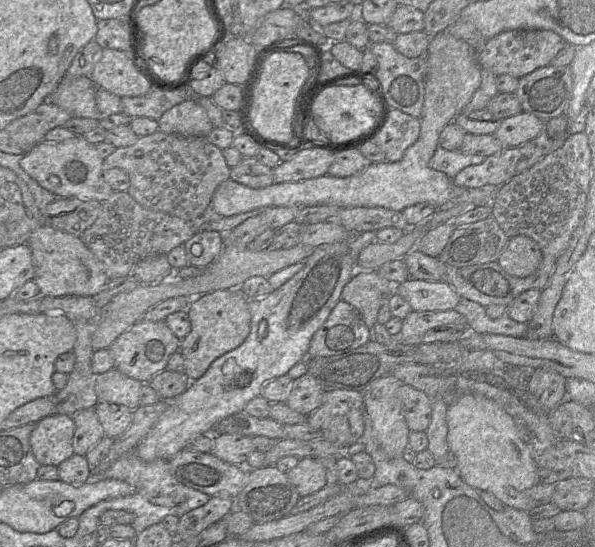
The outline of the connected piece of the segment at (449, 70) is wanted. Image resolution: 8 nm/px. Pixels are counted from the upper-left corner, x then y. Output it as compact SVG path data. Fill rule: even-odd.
M448 31L439 32L430 38L427 49L420 134L417 141L405 150L400 161L371 163L363 171L348 177L326 174L299 182L274 183L260 189L253 189L228 179L215 190L208 214L230 217L258 208L318 205L333 205L341 208L383 207L395 211L403 211L419 203L427 203L434 207L440 207L447 202L471 202L476 207L491 205L500 186L458 187L446 174L429 166L429 161L439 146L441 131L462 112L480 87L481 70L477 53L468 43L454 37Z

